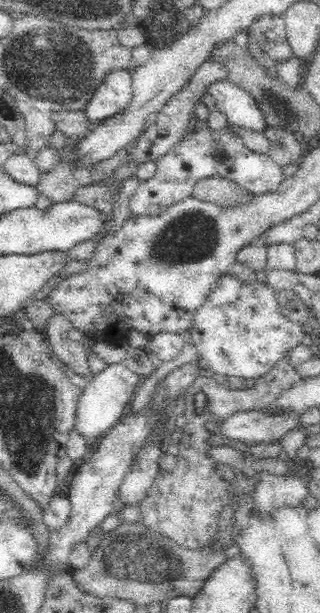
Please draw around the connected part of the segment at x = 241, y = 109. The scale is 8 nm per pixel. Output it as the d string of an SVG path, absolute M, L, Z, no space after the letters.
M229 80L218 81L208 89L215 99L218 111L227 117L227 123L248 131L264 131L268 122L264 110L252 93Z

